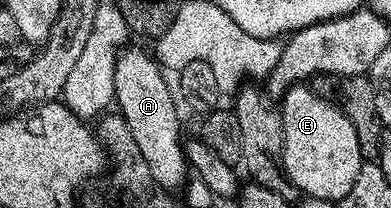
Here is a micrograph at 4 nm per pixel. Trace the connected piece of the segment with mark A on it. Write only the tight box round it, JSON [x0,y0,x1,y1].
[115,48,187,190]

